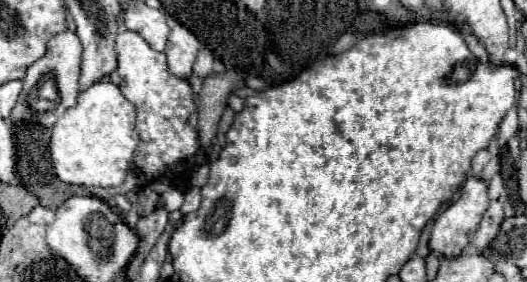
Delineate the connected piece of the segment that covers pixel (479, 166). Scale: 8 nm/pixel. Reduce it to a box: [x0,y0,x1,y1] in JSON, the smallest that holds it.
[470,150,490,180]

